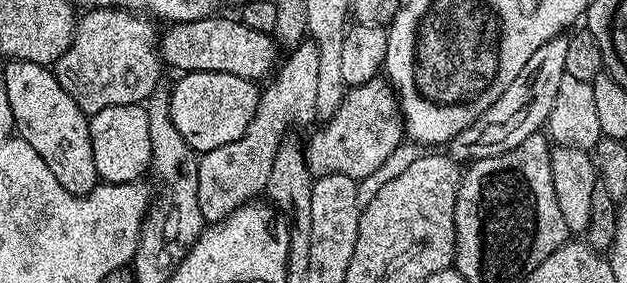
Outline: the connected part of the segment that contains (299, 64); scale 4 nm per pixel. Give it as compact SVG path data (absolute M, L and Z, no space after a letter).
M304 42L294 45L290 52L291 57L278 65L275 81L260 91L257 114L253 114L249 130L245 130L237 142L217 146L217 150L199 156L197 206L201 206L204 221L223 220L241 205L252 203L258 197L255 195L266 189L273 170L273 158L277 158L277 150L290 133L287 131L294 124L307 124L316 119L319 47L314 42Z

